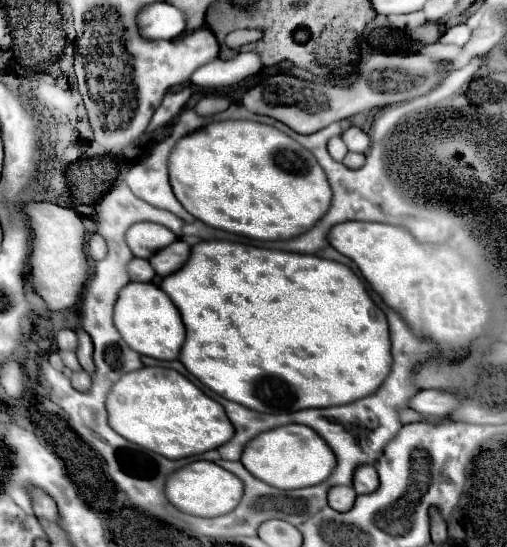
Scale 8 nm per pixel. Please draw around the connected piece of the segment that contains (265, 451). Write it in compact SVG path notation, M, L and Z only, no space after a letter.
M288 424L256 436L252 444L246 446L242 464L246 464L246 468L250 468L250 472L254 472L254 476L258 476L262 482L282 490L292 490L324 482L326 476L330 476L336 468L336 456L312 428Z

